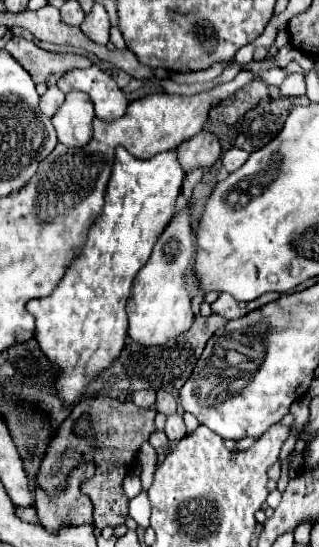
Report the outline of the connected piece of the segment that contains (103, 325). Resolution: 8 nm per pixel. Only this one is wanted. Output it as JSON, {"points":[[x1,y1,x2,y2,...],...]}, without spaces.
{"points":[[117,147,113,173,105,193,105,207,95,225,91,225,83,255,69,265,65,277,49,297,31,299,25,305,25,309,35,317,35,341,55,367,53,391,61,399,63,407,75,405,85,395,87,385,95,381,95,377,99,377,99,373,103,373,103,369,107,369,115,357,119,357,127,337,125,303,131,295,133,279,139,273,141,265,147,263,147,257,151,255,159,233,167,227,167,221,171,221,175,213,175,201,179,197,183,177,185,173,173,151,159,153,151,159,135,159,131,153,127,153,127,149]]}

